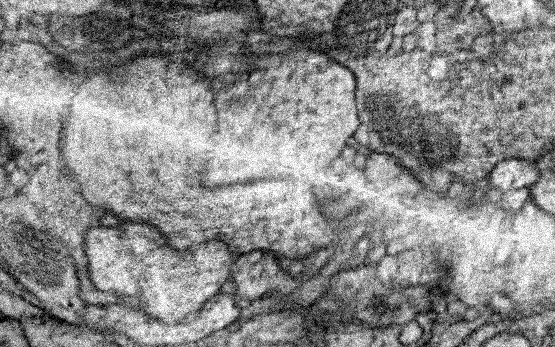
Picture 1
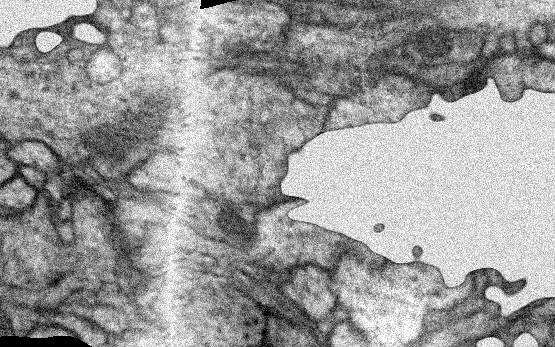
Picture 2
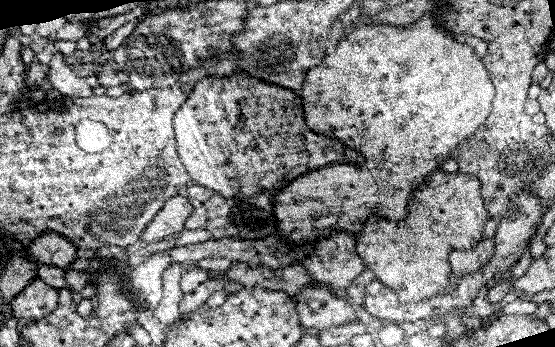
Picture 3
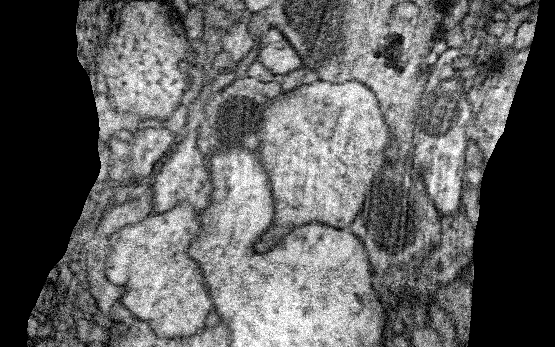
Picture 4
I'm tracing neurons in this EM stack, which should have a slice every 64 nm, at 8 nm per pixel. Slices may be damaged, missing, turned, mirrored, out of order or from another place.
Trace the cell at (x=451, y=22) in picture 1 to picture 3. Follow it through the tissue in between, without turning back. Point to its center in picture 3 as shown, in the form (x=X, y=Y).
(x=34, y=182)

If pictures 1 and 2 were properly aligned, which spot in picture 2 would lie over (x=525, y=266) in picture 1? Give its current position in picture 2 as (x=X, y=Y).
(x=41, y=245)

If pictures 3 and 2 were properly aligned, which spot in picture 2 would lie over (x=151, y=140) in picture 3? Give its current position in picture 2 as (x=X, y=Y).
(x=157, y=88)

